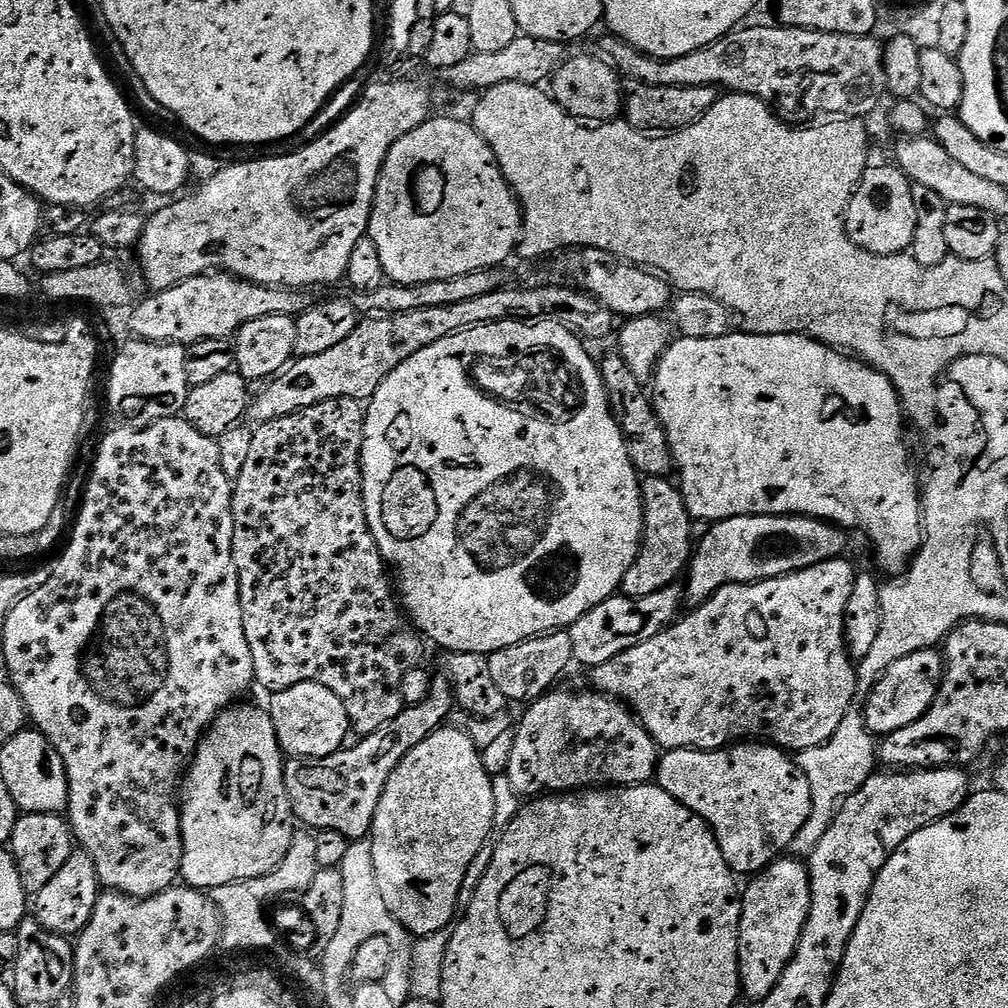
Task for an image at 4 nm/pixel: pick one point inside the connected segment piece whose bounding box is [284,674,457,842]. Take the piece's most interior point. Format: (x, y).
(341, 792)

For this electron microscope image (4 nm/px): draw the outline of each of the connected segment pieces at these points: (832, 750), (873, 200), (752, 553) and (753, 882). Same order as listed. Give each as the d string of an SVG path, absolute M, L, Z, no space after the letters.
M853 710L842 718L842 726L822 746L802 750L798 754L800 768L810 782L813 797L840 796L847 798L856 793L878 768L878 740L866 726L864 713Z
M891 163L869 166L862 182L850 198L844 215L848 236L862 250L875 256L898 256L907 253L914 242L914 229L918 226L918 214L914 210L912 181L898 166Z
M735 516L729 520L718 520L713 523L711 530L704 538L698 542L698 547L693 551L690 567L686 572L686 581L688 580L688 592L686 588L686 596L693 601L693 605L699 606L704 604L718 590L722 590L728 584L757 584L760 580L773 580L779 576L785 576L791 572L798 570L806 570L810 566L818 566L818 562L826 562L827 560L838 560L845 555L844 552L848 548L849 533L843 528L836 527L835 524L827 524L824 520L815 520L809 516Z
M781 858L768 865L763 872L757 872L747 881L748 889L743 889L740 901L740 937L738 938L738 966L740 967L740 991L745 997L763 1002L778 986L778 978L794 958L806 918L810 914L810 878L808 865L803 859Z

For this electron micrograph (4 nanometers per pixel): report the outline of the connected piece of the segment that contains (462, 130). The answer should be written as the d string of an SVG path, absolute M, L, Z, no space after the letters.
M438 116L394 142L386 154L376 187L368 235L374 246L378 246L382 266L388 280L394 284L442 282L442 278L458 278L458 274L498 268L507 265L507 260L520 247L524 213L520 211L516 193L498 166L494 150L490 150L486 138L482 138L467 119L451 120L448 116Z

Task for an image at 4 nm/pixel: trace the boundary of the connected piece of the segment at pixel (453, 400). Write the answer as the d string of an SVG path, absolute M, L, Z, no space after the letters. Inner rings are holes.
M503 320L479 324L450 334L450 338L434 342L434 346L426 346L426 350L418 350L414 358L406 358L406 362L402 362L402 366L398 366L398 370L394 370L394 374L390 374L386 382L378 386L372 399L367 401L360 473L364 476L364 509L368 525L378 542L382 558L391 565L395 575L396 572L400 575L398 592L411 623L438 647L448 648L449 653L491 654L506 646L530 640L533 636L567 629L575 620L582 618L582 614L617 595L626 572L638 558L640 542L644 538L642 477L632 465L628 441L624 438L620 423L612 414L612 401L608 398L600 365L587 346L581 337L566 326L549 320ZM528 344L552 344L552 348L568 348L568 356L572 356L572 360L592 360L588 364L576 364L575 375L584 383L584 405L573 414L572 420L561 418L556 424L540 424L540 420L524 420L524 416L516 416L517 412L508 412L508 408L496 408L496 402L478 390L477 385L472 384L464 373L464 368L460 368L460 360L464 360L464 356L476 356L476 352L500 356L500 352L508 352L508 348L528 348Z

